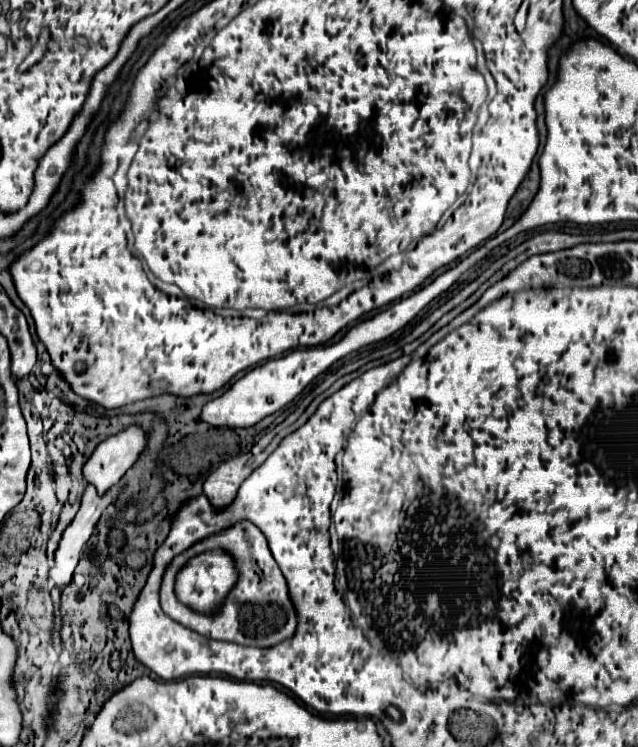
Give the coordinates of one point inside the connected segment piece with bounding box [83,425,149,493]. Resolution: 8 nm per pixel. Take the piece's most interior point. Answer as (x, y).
(117, 454)

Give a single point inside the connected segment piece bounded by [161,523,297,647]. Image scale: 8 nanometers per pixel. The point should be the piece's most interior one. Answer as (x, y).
(258, 611)

